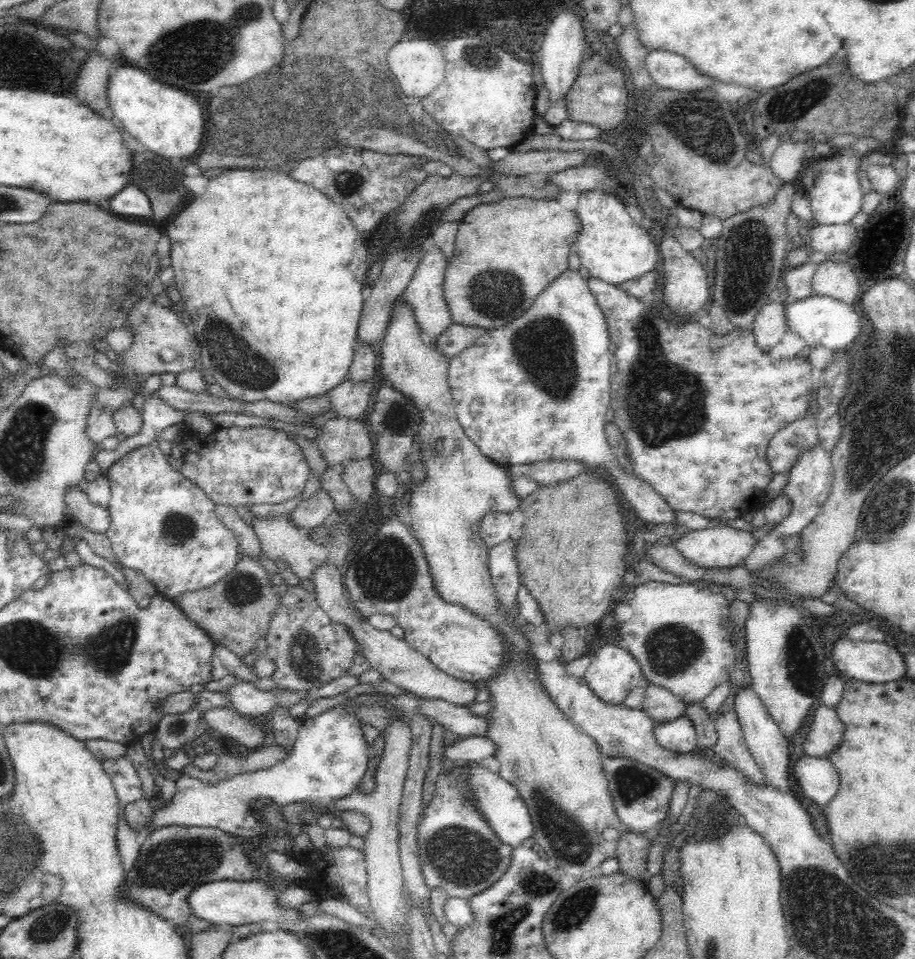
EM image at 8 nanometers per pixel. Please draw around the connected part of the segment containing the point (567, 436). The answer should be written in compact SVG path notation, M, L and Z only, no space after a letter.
M571 269L564 270L557 280L554 280L548 285L541 295L534 301L530 308L523 312L516 320L512 320L496 330L487 330L483 336L480 336L476 343L466 351L460 352L449 359L449 373L448 382L451 390L452 398L457 410L457 419L466 436L480 449L480 452L490 459L490 461L502 465L504 467L514 466L517 464L532 464L535 462L544 462L547 460L570 460L578 461L586 468L599 468L600 474L605 472L607 474L608 482L614 485L618 494L626 498L630 506L638 513L638 518L642 518L646 522L647 527L656 524L668 524L668 522L677 522L674 519L673 508L666 502L659 492L656 492L650 484L642 481L636 476L632 470L626 468L621 456L608 444L608 439L605 431L606 412L610 408L611 392L610 392L610 375L611 375L611 358L612 353L609 351L611 348L609 342L609 332L604 315L594 295L590 292L587 281L582 278L578 271Z

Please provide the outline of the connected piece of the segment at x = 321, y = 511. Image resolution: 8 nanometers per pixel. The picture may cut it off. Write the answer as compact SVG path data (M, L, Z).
M319 489L308 500L297 504L295 509L288 514L288 521L298 529L310 530L322 524L326 517L332 514L334 506L332 497Z

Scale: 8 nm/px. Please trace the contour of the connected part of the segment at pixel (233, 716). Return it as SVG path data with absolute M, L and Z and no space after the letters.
M215 707L202 714L203 728L213 729L219 736L229 736L240 744L255 748L265 740L256 721L245 718L231 707Z

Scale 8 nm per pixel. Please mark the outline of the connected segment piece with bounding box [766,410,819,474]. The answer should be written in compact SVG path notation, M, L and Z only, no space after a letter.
M807 411L804 416L798 418L787 424L784 428L781 428L776 432L766 448L766 461L768 461L768 467L772 474L778 474L780 472L786 472L794 460L805 451L806 447L814 446L818 440L817 429L817 412Z

